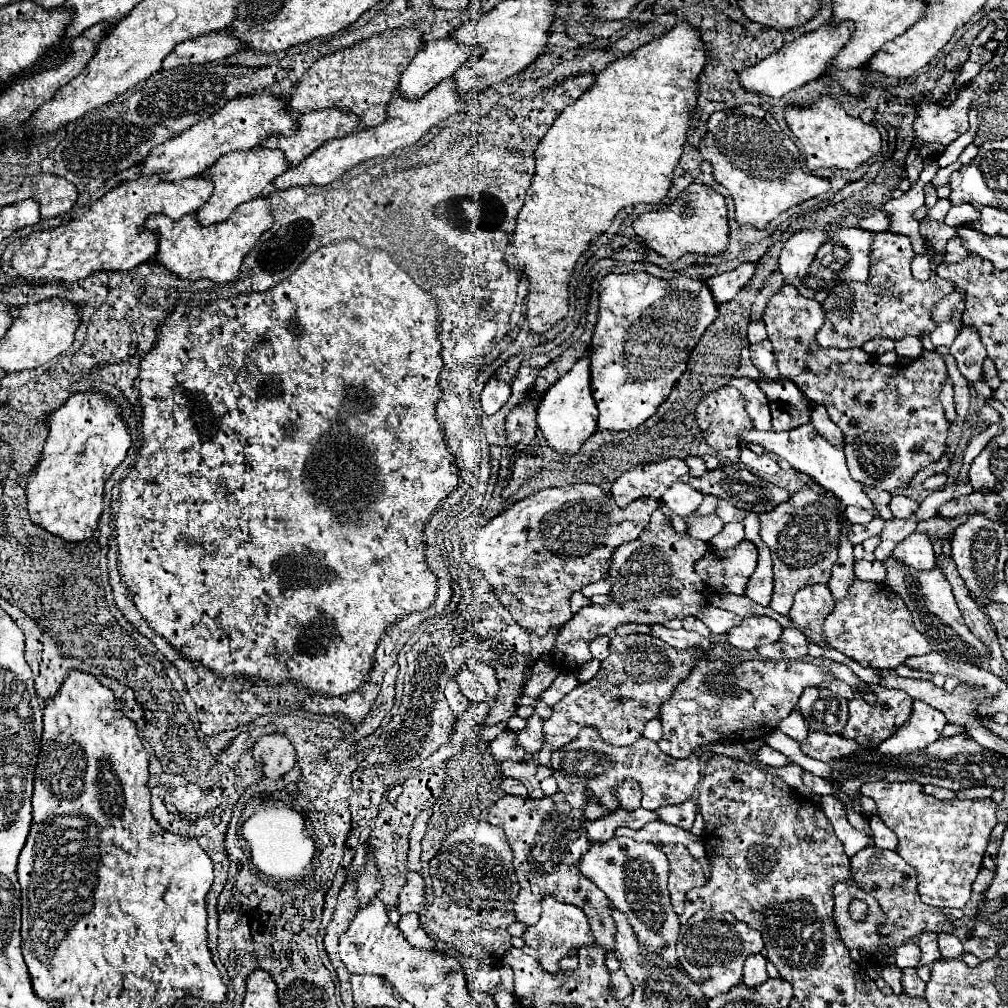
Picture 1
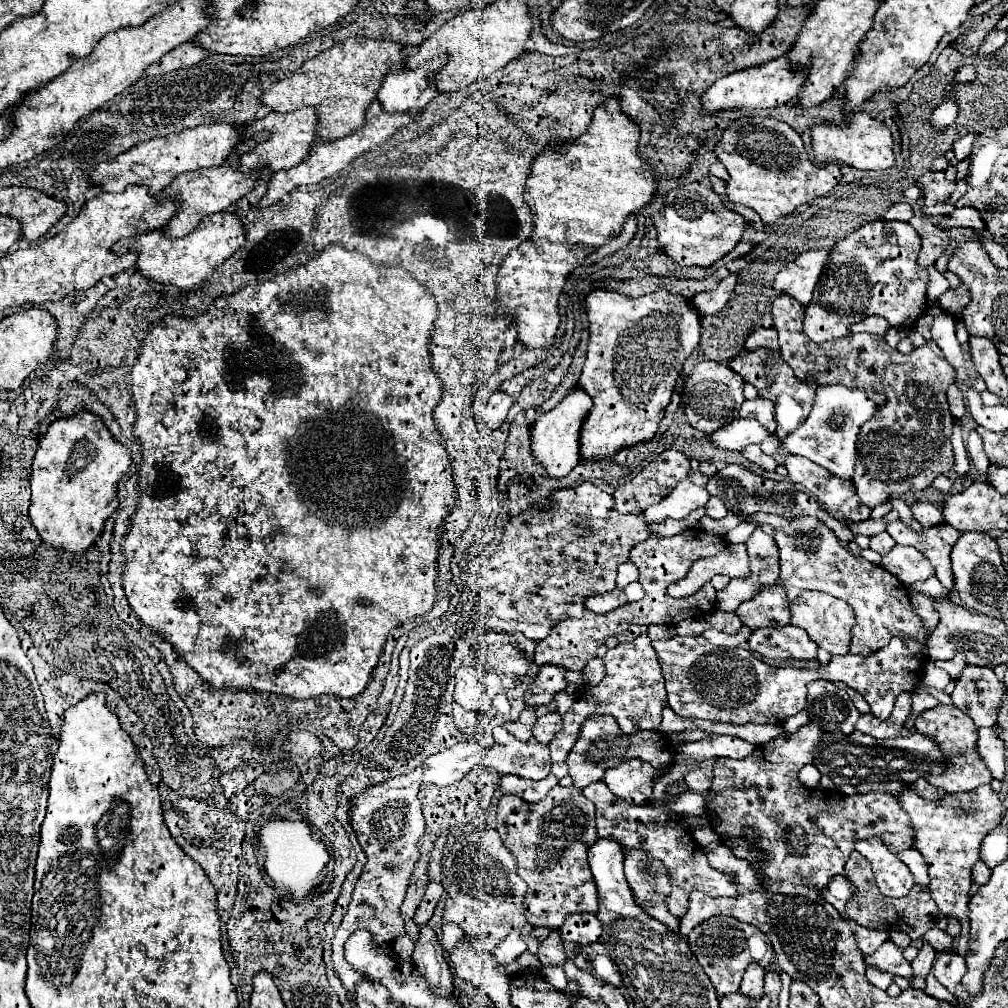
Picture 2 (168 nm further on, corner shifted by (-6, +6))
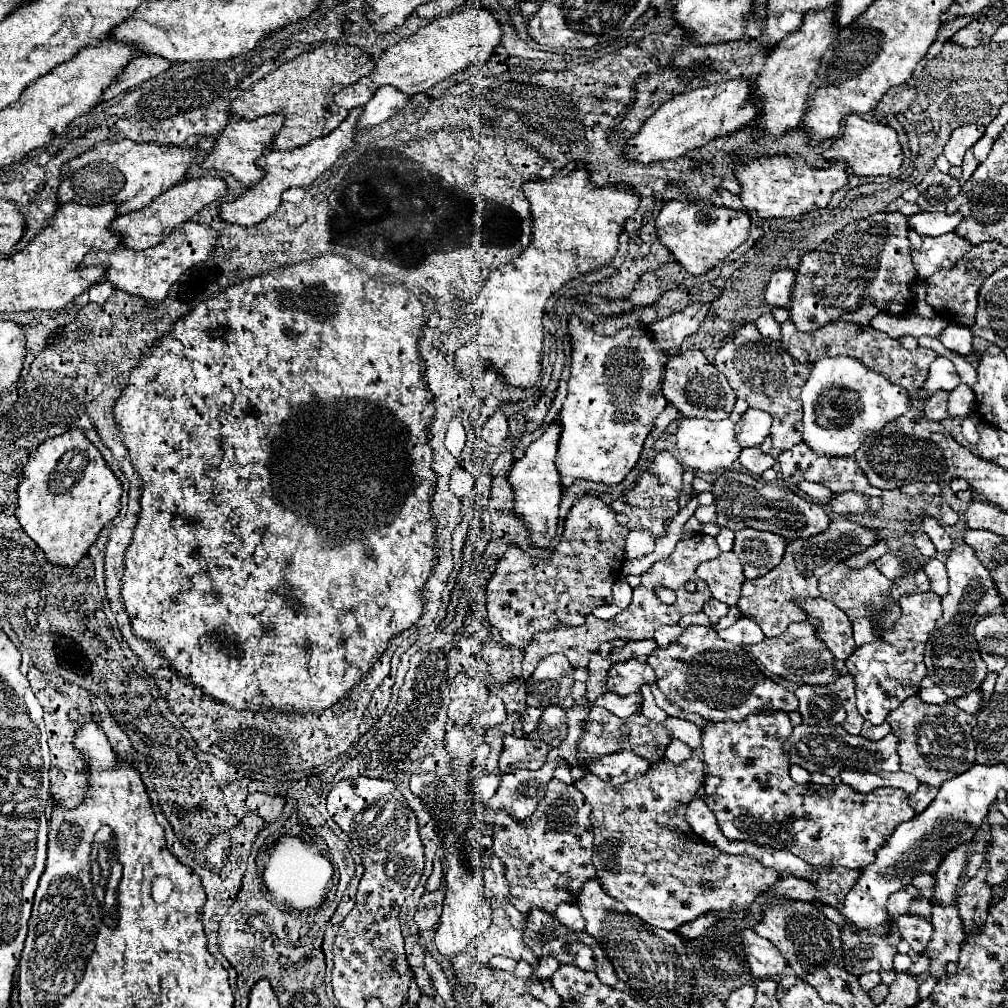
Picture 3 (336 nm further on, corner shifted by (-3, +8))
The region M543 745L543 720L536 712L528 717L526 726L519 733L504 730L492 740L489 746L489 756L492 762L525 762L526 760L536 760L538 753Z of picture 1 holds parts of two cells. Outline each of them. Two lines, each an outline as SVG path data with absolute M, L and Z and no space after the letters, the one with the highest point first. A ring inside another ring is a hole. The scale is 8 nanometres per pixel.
M536 712L528 717L526 726L517 733L517 745L523 747L528 758L536 760L543 745L543 720Z
M504 730L492 740L489 746L489 756L492 762L525 762L528 760L526 751L517 745L517 733Z

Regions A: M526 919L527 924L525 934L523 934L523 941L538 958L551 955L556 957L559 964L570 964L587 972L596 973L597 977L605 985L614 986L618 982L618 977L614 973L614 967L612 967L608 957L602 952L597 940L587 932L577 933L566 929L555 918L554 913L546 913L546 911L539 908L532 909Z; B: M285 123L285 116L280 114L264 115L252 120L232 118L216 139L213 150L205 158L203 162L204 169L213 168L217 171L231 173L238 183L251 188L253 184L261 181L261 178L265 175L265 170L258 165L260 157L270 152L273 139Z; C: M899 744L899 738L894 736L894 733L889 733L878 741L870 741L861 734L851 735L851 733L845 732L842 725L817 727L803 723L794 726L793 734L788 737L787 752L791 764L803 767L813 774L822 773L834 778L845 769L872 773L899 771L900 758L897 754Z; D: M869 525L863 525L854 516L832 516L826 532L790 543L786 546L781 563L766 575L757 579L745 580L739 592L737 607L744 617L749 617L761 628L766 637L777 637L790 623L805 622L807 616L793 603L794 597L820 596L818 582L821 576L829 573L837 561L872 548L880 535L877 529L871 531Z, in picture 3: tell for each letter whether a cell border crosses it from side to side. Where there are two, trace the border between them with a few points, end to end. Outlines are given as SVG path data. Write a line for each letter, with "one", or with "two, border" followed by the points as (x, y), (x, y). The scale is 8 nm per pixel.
A: one
B: one
C: one
D: one

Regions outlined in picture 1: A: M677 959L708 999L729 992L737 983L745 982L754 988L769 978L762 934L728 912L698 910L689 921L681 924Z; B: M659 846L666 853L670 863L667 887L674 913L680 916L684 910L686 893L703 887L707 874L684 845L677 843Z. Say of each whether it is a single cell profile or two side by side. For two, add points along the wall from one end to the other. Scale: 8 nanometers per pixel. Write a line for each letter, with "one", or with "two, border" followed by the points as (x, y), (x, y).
A: two, border (763, 952), (754, 952), (745, 960), (742, 966), (742, 981)
B: one

